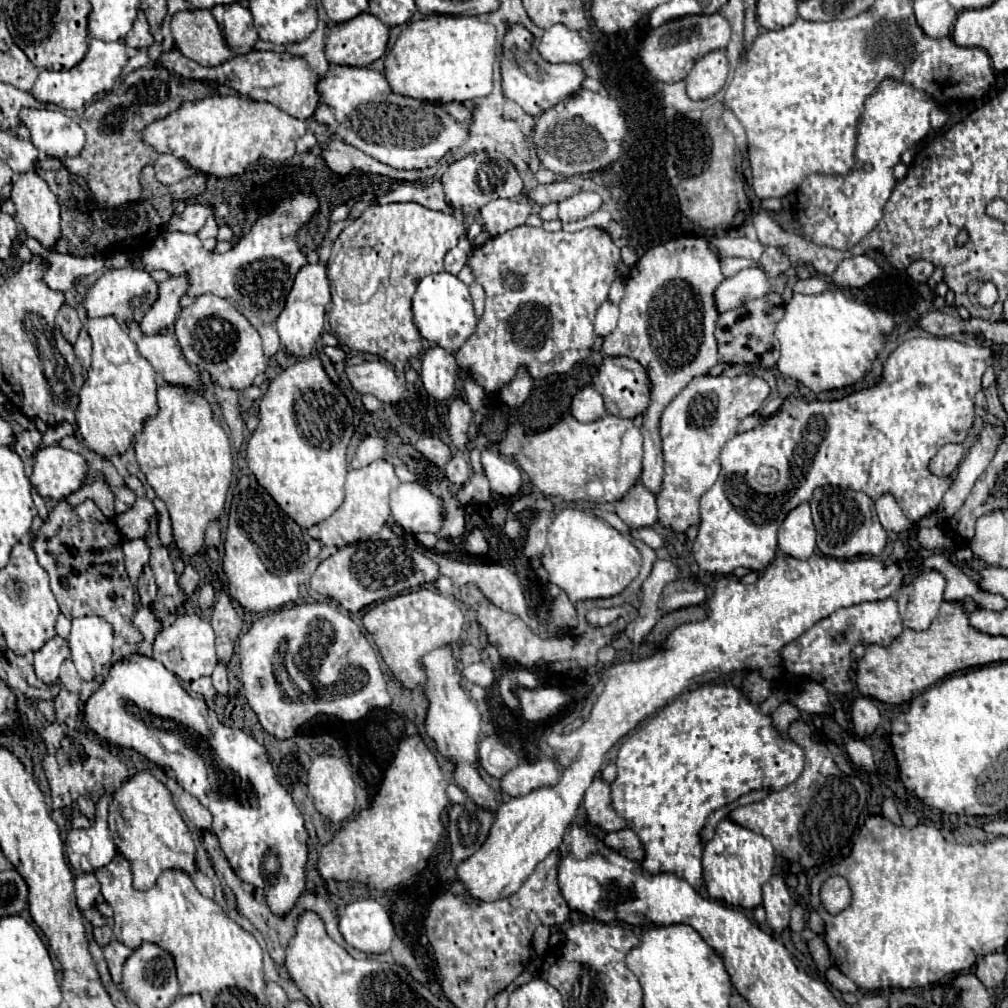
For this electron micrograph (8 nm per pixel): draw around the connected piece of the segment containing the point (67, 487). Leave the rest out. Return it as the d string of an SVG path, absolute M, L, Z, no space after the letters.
M60 445L44 447L34 457L30 481L42 497L54 501L78 491L88 475L88 463L80 453L62 449Z

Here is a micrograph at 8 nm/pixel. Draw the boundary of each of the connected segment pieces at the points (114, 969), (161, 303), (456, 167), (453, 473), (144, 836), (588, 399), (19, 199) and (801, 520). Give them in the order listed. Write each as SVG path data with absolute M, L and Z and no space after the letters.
M112 939L112 941L102 949L102 953L104 953L104 959L106 959L106 963L108 963L112 981L118 985L120 979L122 979L122 965L124 965L124 961L132 955L132 949L126 947L126 945L122 945L120 941Z
M188 275L168 277L164 283L160 283L158 301L140 321L144 333L158 333L176 321L176 315L180 313L180 297L188 291L188 283Z
M496 151L470 153L466 157L454 161L444 171L440 181L442 181L448 205L462 209L462 213L466 213L466 215L476 215L486 203L490 203L494 199L514 199L524 189L516 167L502 153L496 153Z
M454 455L448 461L448 465L444 467L444 473L446 473L446 479L454 485L464 485L470 479L470 467L466 459L462 459L460 455Z
M148 771L136 773L112 795L108 827L114 835L118 851L132 863L136 889L150 889L158 875L166 869L182 869L186 873L196 869L196 847L192 833L176 809L172 793Z
M584 387L580 389L574 399L572 399L572 405L570 405L570 411L572 415L582 421L582 423L588 423L588 421L598 421L600 417L606 417L608 411L604 407L604 399L602 395L594 389L594 387Z
M28 171L20 177L14 177L12 201L16 205L16 221L24 227L28 237L38 239L46 249L52 249L60 239L60 205L46 181L36 171Z
M802 503L788 513L778 529L778 547L796 559L808 559L816 551L816 529L808 503Z

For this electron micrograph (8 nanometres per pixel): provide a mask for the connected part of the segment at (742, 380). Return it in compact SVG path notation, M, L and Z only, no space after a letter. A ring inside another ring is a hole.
M754 375L738 377L696 377L666 407L660 419L662 453L664 453L664 487L658 495L658 521L676 533L686 533L692 523L700 521L698 501L714 485L720 473L720 449L738 433L740 419L754 415L768 399L770 387Z

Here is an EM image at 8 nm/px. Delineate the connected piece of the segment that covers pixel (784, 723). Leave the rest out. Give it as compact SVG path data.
M782 703L776 711L774 711L774 725L776 725L776 729L778 731L782 731L782 735L784 737L788 737L788 725L792 723L792 721L796 721L800 717L800 713L798 713L798 709L792 705L792 703Z

